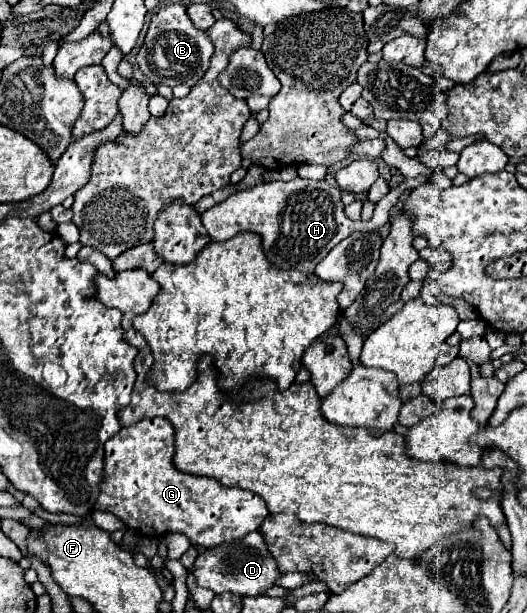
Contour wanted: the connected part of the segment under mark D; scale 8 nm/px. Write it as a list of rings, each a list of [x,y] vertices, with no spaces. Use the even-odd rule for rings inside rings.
[[[251,532],[249,536],[245,536],[245,540],[239,540],[237,544],[221,544],[213,550],[201,552],[195,560],[193,574],[199,586],[213,590],[215,594],[233,592],[239,596],[261,596],[281,576],[281,572],[277,570],[277,562],[265,550],[265,540],[259,532]]]

